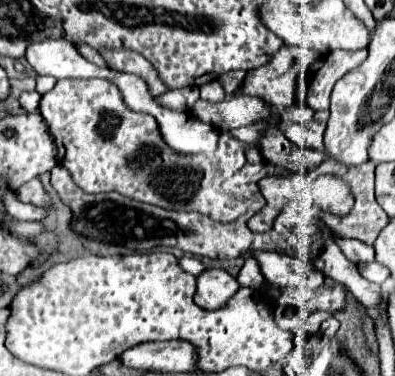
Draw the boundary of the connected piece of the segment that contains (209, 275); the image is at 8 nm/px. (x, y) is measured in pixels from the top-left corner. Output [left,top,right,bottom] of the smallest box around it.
[195,269,239,309]

